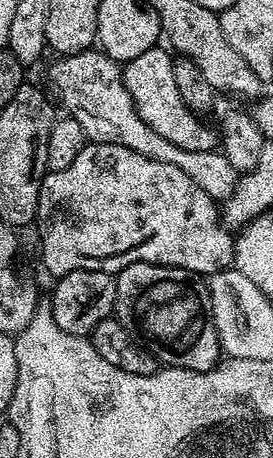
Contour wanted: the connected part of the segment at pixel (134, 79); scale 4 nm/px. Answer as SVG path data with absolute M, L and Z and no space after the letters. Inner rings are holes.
M156 45L145 49L141 57L133 57L123 67L125 89L129 89L129 97L133 97L133 105L137 113L153 129L173 145L186 151L213 151L217 147L217 131L206 127L204 121L181 101L177 93L176 82L173 81L174 58L166 46Z

